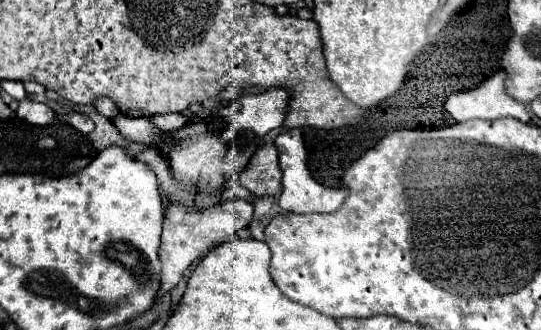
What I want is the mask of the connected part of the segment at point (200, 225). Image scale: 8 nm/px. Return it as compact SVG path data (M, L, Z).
M228 199L228 201L216 203L208 209L194 209L194 207L180 205L178 201L166 201L162 241L160 241L160 251L158 251L160 261L162 261L162 275L160 275L160 291L156 295L154 305L160 303L164 293L168 293L170 289L174 289L178 285L184 271L198 257L204 257L212 247L220 245L222 241L228 241L240 229L248 227L252 221L252 213L254 213L254 207L246 199Z

